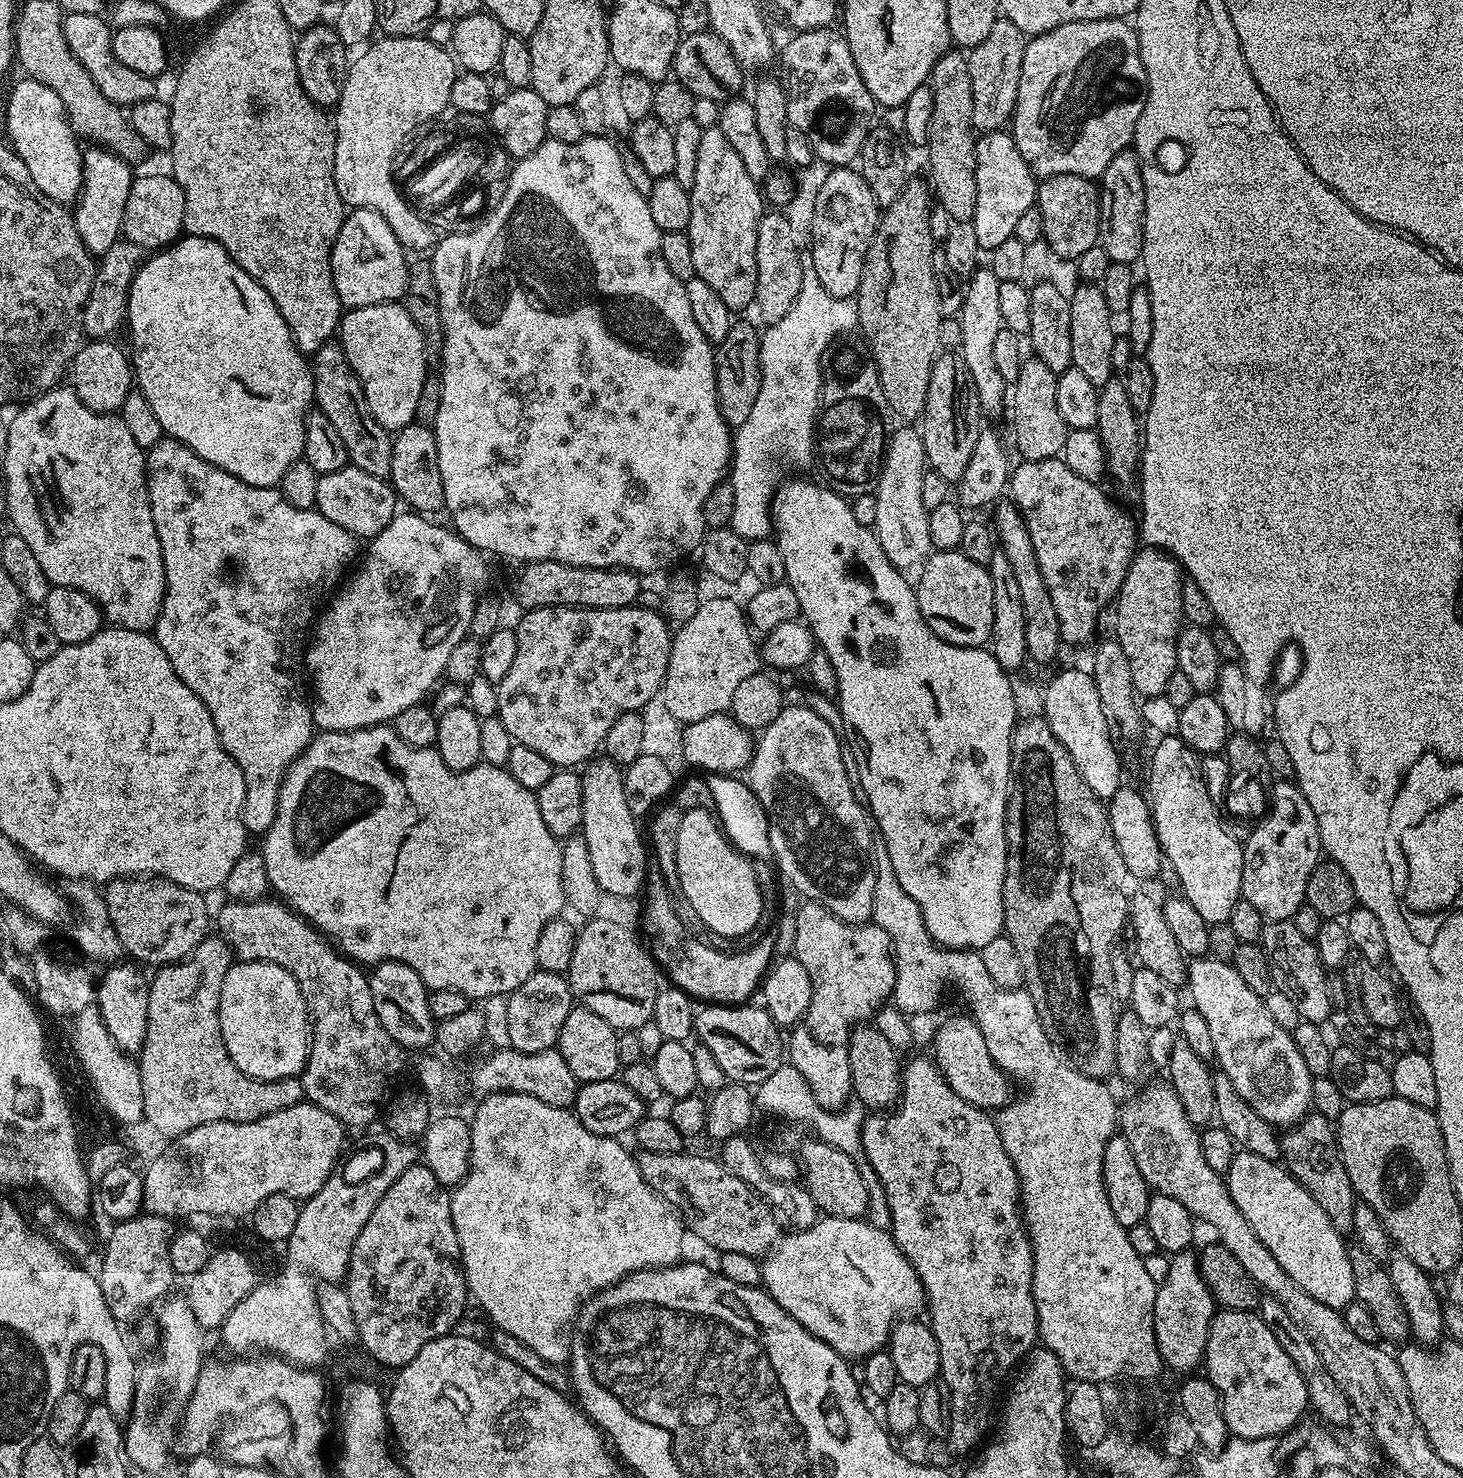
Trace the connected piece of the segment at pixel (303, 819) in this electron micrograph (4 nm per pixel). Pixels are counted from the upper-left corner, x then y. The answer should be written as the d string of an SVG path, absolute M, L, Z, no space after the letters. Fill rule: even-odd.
M375 724L349 732L320 732L313 735L308 749L288 768L288 773L280 784L279 810L270 830L263 833L262 840L262 855L266 862L269 885L275 891L277 888L285 896L283 899L313 928L323 933L329 941L335 942L345 957L361 965L368 964L367 966L397 960L410 966L410 970L414 970L418 978L422 978L429 990L458 990L458 994L466 994L472 1002L488 1000L491 996L504 998L515 988L522 986L522 982L526 982L526 978L537 971L536 951L542 930L566 908L562 844L558 837L546 830L546 822L542 822L542 814L538 811L535 792L514 782L507 767L498 764L481 762L465 772L450 770L450 766L442 762L435 747L410 746L388 724Z

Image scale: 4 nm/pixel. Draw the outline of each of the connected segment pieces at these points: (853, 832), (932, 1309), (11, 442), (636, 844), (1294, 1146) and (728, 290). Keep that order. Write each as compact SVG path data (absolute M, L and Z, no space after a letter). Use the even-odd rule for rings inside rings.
M786 706L778 714L778 718L774 718L774 722L770 722L770 726L766 726L759 733L758 739L754 744L752 760L748 763L746 769L746 781L752 788L754 794L758 798L758 802L765 808L765 813L769 820L769 838L772 847L771 855L774 857L775 867L778 869L779 875L789 880L787 882L796 892L799 893L805 901L821 904L826 910L830 910L840 920L844 920L848 924L867 924L872 918L872 907L874 906L874 862L870 854L870 830L868 829L869 813L862 806L858 806L858 798L856 797L857 789L854 787L853 777L850 775L850 768L844 765L844 756L846 760L846 748L841 740L836 737L836 732L815 712L812 708L792 708Z
M916 1056L912 1061L905 1063L902 1068L902 1083L900 1086L900 1098L898 1103L887 1114L872 1114L865 1119L862 1130L862 1150L874 1166L874 1174L882 1182L886 1190L886 1202L890 1206L892 1237L902 1250L902 1254L914 1266L918 1278L924 1287L924 1299L926 1301L927 1319L934 1338L938 1338L938 1350L940 1351L940 1375L939 1379L950 1386L952 1395L952 1421L946 1433L948 1445L953 1453L968 1452L987 1430L987 1420L992 1416L992 1407L996 1404L996 1395L1004 1384L1008 1375L1013 1375L1012 1367L1023 1361L1028 1353L1038 1344L1038 1314L1036 1303L1032 1293L1032 1240L1028 1237L1026 1221L1020 1202L1020 1178L1016 1173L1014 1162L1010 1162L1010 1154L1006 1154L1006 1146L1002 1146L1000 1132L996 1129L996 1121L985 1109L970 1106L946 1082L946 1078L936 1066L935 1059L924 1056Z
M57 386L48 392L43 392L35 400L27 401L20 410L21 412L16 417L8 420L6 454L2 457L2 464L4 464L2 487L6 492L8 503L6 515L8 515L9 522L16 527L13 528L15 535L22 537L26 546L30 546L34 558L38 558L38 566L42 566L42 574L46 574L49 585L82 590L82 594L89 596L99 606L103 619L109 625L151 633L156 627L156 619L160 616L164 601L164 559L158 530L154 526L154 518L148 501L145 449L140 448L138 442L134 442L130 430L126 430L126 422L122 422L119 415L90 410L90 406L86 406L82 398L78 398L78 394L68 386Z
M600 758L589 763L583 769L582 779L584 782L582 786L582 837L590 852L590 861L591 865L594 866L594 876L598 880L598 886L603 893L609 892L612 895L622 894L635 898L639 897L646 887L650 856L646 851L646 840L642 835L642 828L636 825L639 824L638 818L631 813L627 805L621 769L613 764L611 760Z
M1317 1114L1305 1116L1299 1124L1289 1127L1285 1131L1288 1133L1280 1140L1280 1152L1284 1155L1282 1157L1284 1167L1307 1190L1310 1198L1314 1198L1314 1202L1318 1202L1318 1206L1322 1206L1322 1214L1326 1214L1326 1218L1330 1218L1334 1230L1341 1234L1348 1234L1354 1228L1354 1210L1358 1207L1358 1197L1350 1186L1350 1174L1346 1174L1346 1166L1340 1157L1337 1129L1334 1127L1333 1121L1332 1124L1330 1121L1328 1116Z
M719 125L704 129L698 146L695 182L689 192L691 206L687 233L696 275L717 291L729 309L739 312L754 302L756 238L764 213L764 197L759 183L750 178Z

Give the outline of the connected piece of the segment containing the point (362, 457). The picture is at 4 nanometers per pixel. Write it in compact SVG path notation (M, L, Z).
M328 341L312 356L313 399L317 409L326 414L326 418L338 431L346 445L349 463L380 479L389 479L392 475L392 436L369 412L365 402L360 379L353 372L344 348L335 341Z

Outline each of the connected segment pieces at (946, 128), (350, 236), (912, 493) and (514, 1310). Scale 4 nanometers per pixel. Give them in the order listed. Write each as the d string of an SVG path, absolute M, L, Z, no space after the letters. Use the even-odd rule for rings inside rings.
M949 50L938 58L930 77L934 94L934 115L930 118L928 177L937 205L957 222L969 222L977 205L976 142L978 133L972 126L974 90L970 90L970 66L963 51Z
M354 208L345 215L332 247L332 277L334 290L345 309L386 304L401 299L408 285L406 250L398 242L394 230L369 208Z
M900 426L891 433L888 441L888 451L884 454L884 464L876 477L874 499L876 509L871 523L886 558L895 568L901 570L915 569L923 565L933 551L930 542L929 509L924 508L924 438L915 427Z
M489 1092L483 1097L484 1100L476 1108L476 1113L470 1116L470 1127L472 1130L472 1149L470 1150L470 1166L468 1174L462 1183L455 1185L454 1191L451 1193L452 1198L452 1221L454 1228L458 1234L458 1242L460 1243L460 1258L464 1266L464 1278L468 1281L468 1291L473 1301L480 1303L480 1308L496 1323L495 1327L499 1331L506 1334L514 1334L514 1338L519 1338L521 1342L526 1342L526 1346L531 1346L536 1353L542 1354L542 1358L546 1358L546 1362L554 1362L555 1364L567 1365L570 1360L570 1332L574 1321L581 1315L581 1309L587 1300L592 1299L598 1292L603 1292L605 1288L611 1288L617 1284L619 1280L625 1280L633 1272L642 1272L645 1268L662 1268L670 1264L677 1263L681 1259L680 1251L684 1248L684 1232L686 1236L686 1224L676 1209L671 1208L667 1202L661 1198L658 1193L646 1182L646 1178L642 1178L640 1168L636 1165L636 1156L628 1153L626 1149L620 1145L619 1139L610 1136L599 1136L590 1130L586 1130L586 1126L582 1126L582 1122L576 1117L575 1111L567 1108L555 1108L546 1102L538 1102L538 1098L530 1098L530 1094L518 1094L517 1092Z

